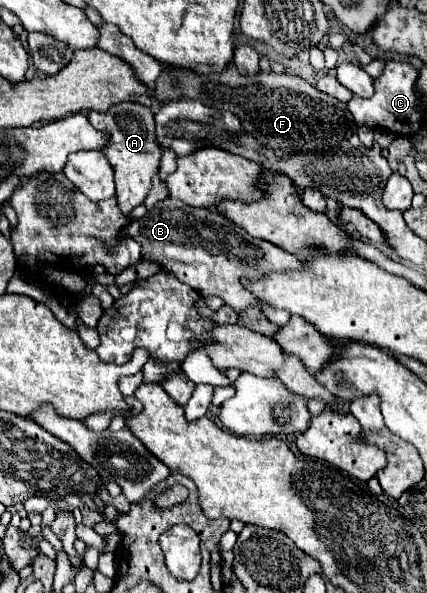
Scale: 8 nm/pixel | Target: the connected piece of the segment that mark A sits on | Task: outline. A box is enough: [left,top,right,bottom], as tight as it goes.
[88,104,162,216]

